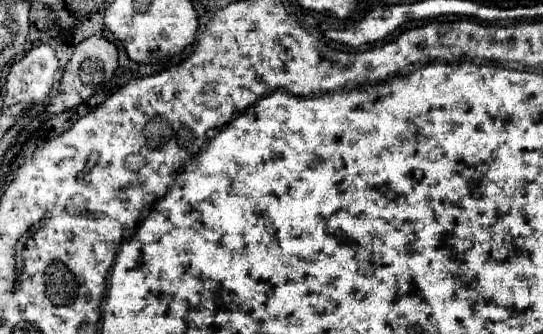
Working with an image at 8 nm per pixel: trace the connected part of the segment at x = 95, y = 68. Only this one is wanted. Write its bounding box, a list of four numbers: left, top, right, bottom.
[48,35,118,113]

